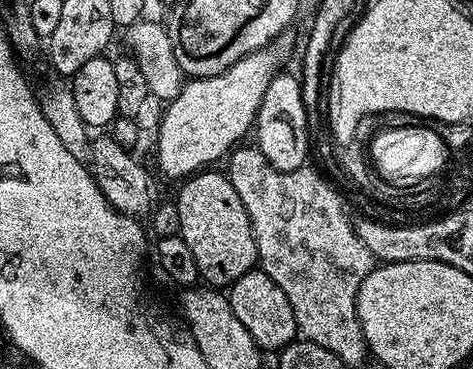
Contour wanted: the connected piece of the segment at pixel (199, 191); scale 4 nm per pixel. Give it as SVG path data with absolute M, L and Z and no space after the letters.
M213 171L190 176L175 196L179 207L179 236L191 247L195 263L199 263L200 280L213 287L228 287L258 264L255 235L239 191L231 187L224 172L209 172Z

